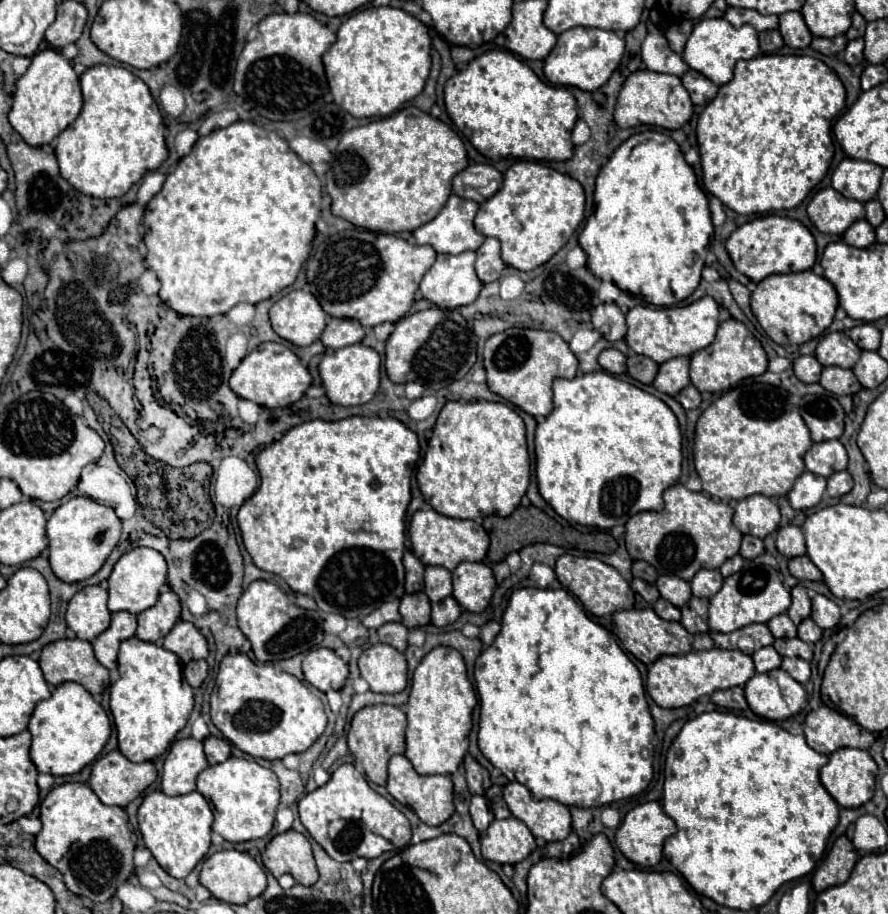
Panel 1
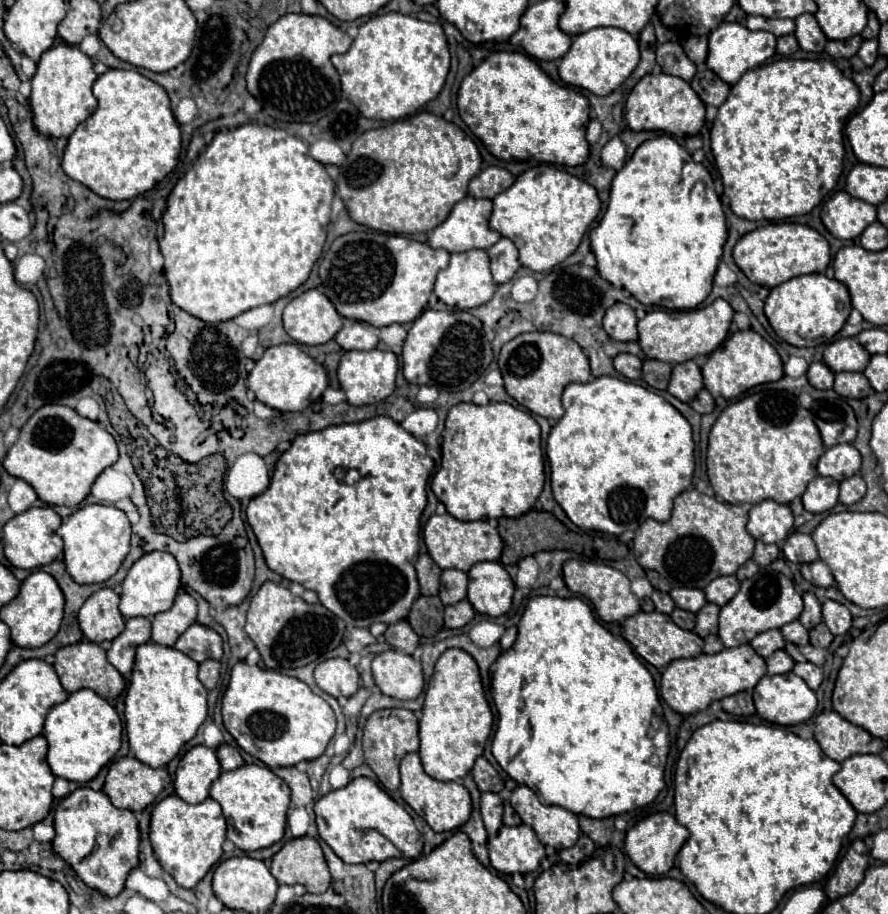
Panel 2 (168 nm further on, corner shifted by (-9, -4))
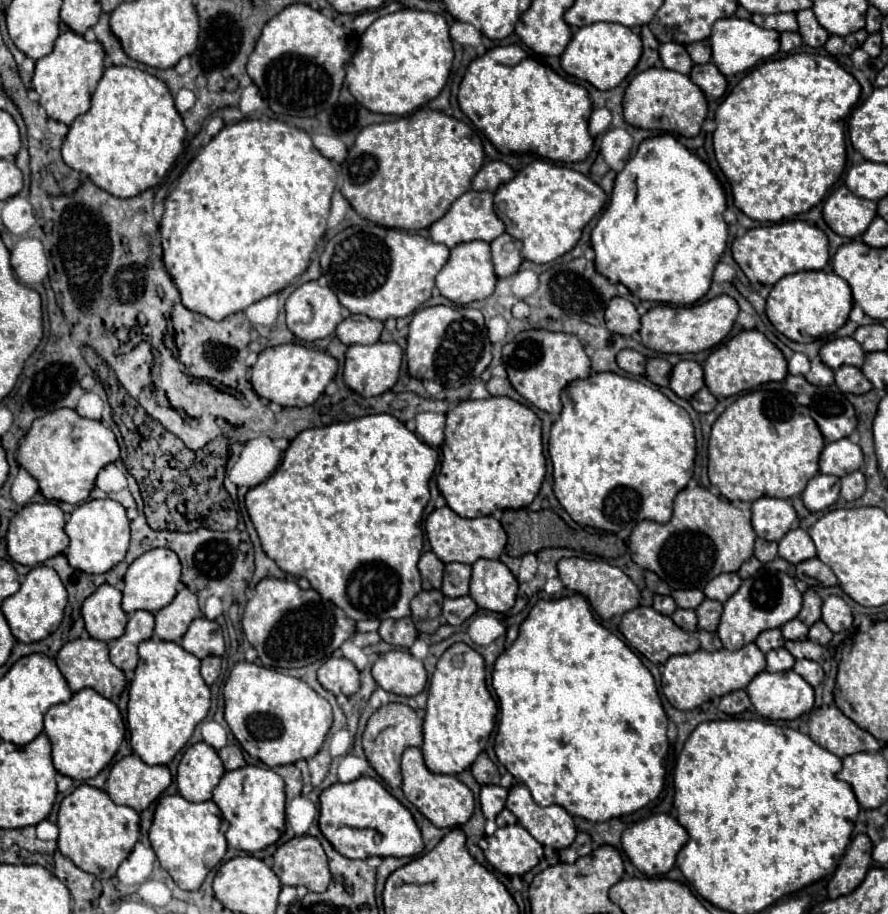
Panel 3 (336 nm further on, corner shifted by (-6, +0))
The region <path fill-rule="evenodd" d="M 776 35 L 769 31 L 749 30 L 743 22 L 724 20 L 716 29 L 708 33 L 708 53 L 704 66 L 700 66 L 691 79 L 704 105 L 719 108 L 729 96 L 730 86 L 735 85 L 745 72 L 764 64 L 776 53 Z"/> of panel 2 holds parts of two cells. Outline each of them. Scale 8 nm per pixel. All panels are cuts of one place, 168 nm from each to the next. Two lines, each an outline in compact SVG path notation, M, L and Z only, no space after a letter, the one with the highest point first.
M724 20L716 29L708 33L708 53L704 66L720 76L721 81L733 86L745 72L764 64L774 56L776 41L776 35L769 31L749 30L743 22Z
M705 66L698 68L690 84L706 106L719 108L729 96L730 85L721 81L720 76Z

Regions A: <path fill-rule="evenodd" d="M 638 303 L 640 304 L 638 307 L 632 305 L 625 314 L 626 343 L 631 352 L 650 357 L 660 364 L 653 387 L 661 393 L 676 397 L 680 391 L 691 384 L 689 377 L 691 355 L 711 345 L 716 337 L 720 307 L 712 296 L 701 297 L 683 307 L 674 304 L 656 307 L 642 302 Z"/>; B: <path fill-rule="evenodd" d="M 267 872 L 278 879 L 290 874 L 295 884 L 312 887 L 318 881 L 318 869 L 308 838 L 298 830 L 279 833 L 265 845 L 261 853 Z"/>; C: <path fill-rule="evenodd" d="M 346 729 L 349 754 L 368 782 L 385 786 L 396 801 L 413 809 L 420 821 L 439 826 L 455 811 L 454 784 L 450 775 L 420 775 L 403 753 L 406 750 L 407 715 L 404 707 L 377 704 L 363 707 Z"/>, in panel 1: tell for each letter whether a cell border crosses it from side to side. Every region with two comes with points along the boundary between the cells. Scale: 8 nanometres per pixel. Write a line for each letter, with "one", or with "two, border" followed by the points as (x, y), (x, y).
A: two, border (689, 358), (682, 355), (674, 356), (660, 364)
B: one
C: two, border (402, 754), (396, 753), (388, 761), (385, 786)

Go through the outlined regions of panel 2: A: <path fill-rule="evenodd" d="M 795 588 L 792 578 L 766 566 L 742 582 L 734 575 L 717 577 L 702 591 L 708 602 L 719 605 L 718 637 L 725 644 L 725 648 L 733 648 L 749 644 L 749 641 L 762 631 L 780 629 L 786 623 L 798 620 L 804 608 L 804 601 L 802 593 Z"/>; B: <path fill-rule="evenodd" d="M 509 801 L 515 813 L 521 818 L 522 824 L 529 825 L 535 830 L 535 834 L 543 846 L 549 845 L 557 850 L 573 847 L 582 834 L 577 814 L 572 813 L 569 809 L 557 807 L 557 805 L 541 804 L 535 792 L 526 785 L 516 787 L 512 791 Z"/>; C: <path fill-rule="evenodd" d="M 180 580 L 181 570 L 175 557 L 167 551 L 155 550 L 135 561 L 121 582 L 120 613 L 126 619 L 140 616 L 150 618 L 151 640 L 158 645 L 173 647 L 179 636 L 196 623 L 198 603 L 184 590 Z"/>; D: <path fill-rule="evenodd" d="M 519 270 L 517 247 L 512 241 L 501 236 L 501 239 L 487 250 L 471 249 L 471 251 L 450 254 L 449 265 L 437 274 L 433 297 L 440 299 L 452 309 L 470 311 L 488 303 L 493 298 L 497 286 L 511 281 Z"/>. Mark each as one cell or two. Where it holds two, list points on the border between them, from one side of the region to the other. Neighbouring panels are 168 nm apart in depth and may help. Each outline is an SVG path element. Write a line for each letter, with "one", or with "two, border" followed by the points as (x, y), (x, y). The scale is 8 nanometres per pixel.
A: two, border (740, 582), (736, 592), (720, 608)
B: one
C: two, border (182, 586), (177, 591), (171, 606), (166, 610), (157, 612), (150, 618)
D: two, border (486, 250), (490, 275), (497, 285)

